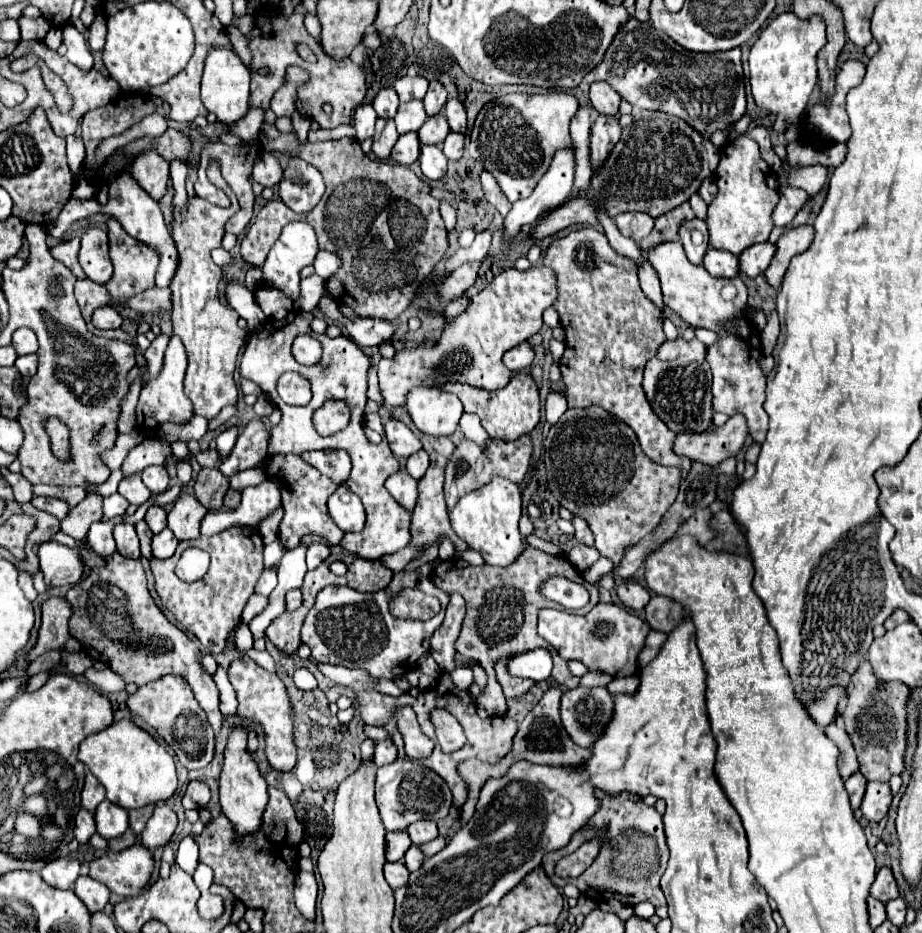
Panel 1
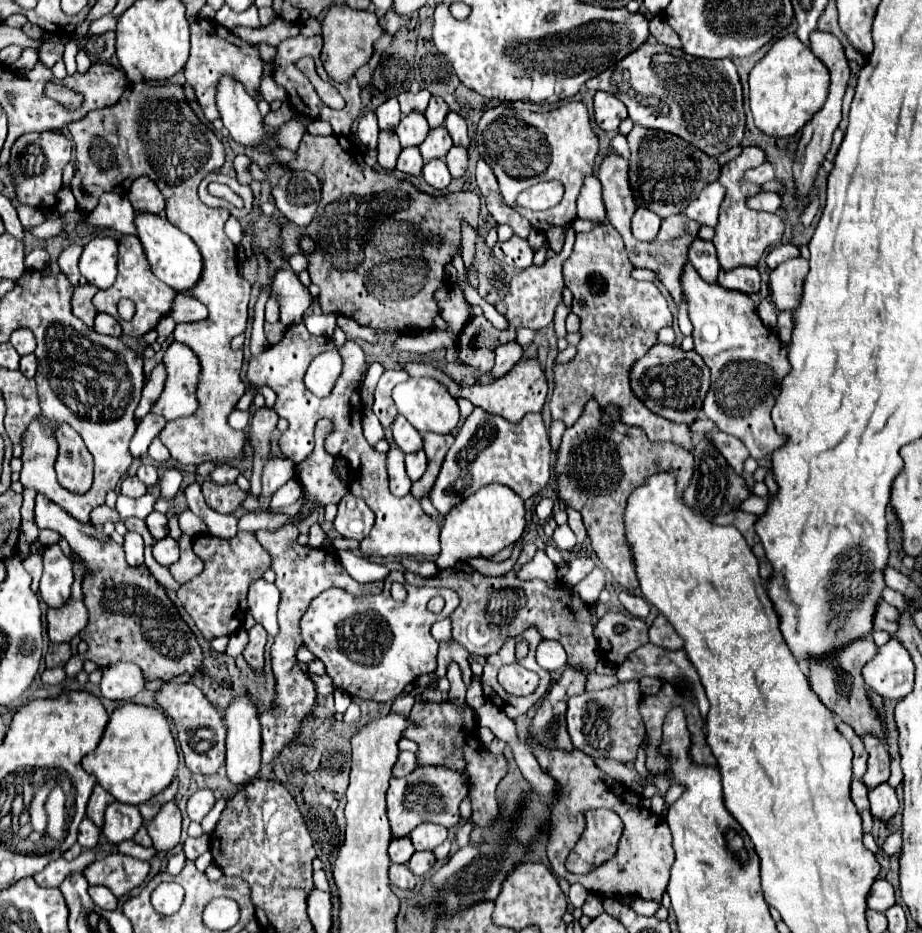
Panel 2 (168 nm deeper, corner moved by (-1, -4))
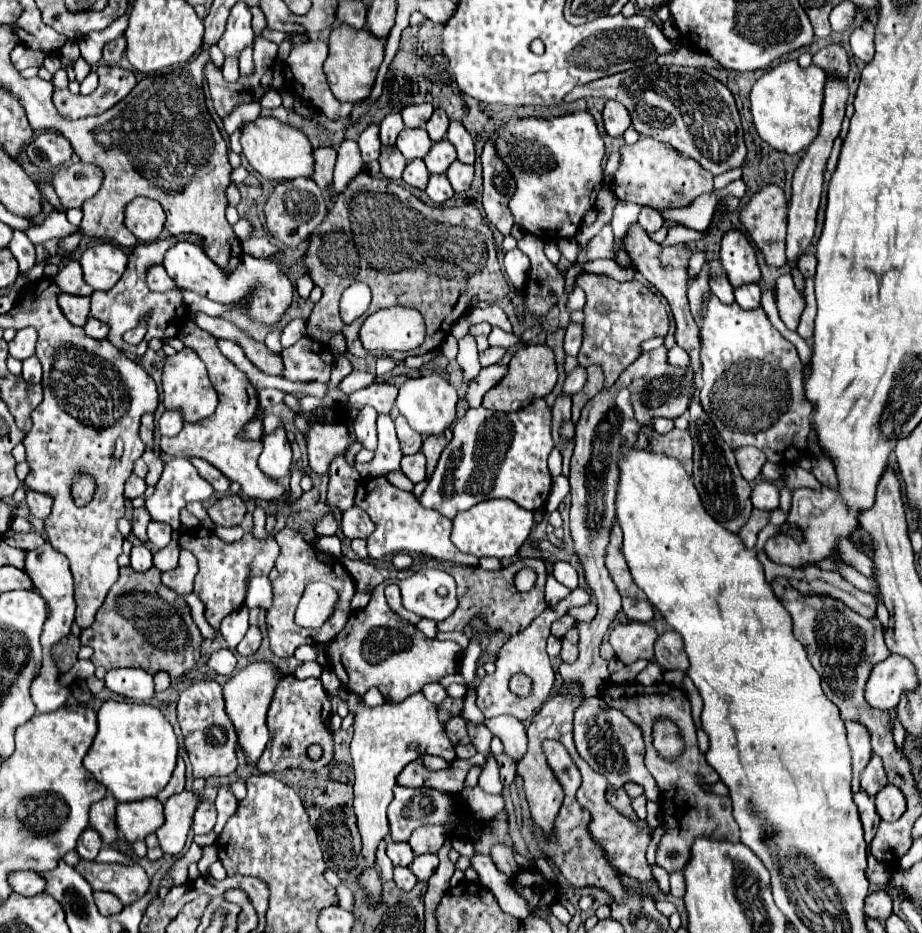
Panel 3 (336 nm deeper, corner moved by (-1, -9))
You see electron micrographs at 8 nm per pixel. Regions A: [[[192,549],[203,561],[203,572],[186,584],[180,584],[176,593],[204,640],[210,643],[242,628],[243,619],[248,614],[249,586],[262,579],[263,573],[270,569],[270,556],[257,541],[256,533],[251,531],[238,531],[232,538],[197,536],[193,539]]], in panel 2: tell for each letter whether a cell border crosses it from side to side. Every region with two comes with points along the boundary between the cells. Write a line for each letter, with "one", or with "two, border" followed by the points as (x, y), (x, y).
A: one

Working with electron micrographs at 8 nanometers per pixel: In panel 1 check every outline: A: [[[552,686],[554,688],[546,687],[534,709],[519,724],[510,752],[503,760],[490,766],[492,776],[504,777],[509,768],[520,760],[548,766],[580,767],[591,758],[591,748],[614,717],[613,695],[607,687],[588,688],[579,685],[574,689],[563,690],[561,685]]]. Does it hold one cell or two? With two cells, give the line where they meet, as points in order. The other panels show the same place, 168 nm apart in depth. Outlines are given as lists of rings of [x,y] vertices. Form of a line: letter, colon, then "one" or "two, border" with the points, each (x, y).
A: two, border (564, 690), (560, 697), (561, 723), (572, 740), (578, 745), (590, 749)

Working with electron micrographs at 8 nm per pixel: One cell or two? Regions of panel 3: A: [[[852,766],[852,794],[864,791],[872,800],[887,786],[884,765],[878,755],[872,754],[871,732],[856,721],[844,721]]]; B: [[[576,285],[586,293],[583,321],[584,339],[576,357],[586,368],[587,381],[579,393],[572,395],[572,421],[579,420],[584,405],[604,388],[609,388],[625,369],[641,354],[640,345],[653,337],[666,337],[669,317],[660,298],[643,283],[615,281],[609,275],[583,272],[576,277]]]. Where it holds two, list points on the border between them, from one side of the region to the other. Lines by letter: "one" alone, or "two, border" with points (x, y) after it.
A: two, border (872, 754), (859, 775), (860, 789)
B: two, border (585, 367), (594, 363), (600, 366), (603, 371), (604, 387)

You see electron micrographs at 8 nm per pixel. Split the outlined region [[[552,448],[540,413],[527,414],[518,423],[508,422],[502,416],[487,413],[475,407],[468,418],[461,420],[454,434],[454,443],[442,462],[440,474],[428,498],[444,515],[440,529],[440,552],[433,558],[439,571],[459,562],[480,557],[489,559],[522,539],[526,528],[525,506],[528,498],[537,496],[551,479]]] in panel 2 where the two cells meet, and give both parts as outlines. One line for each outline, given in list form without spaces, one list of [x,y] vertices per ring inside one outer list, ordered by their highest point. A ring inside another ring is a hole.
[[[475,407],[468,418],[461,420],[461,424],[455,431],[454,443],[445,455],[440,474],[428,498],[440,514],[447,515],[457,504],[483,486],[499,483],[509,486],[527,503],[528,498],[537,496],[545,488],[545,484],[551,482],[551,453],[548,429],[546,429],[540,413],[527,414],[518,423],[511,423],[502,416],[487,413],[483,409]]]
[[[491,483],[483,486],[457,504],[447,515],[440,529],[440,552],[433,558],[439,571],[459,562],[480,557],[489,559],[522,539],[526,528],[525,506],[521,497],[507,485]]]

